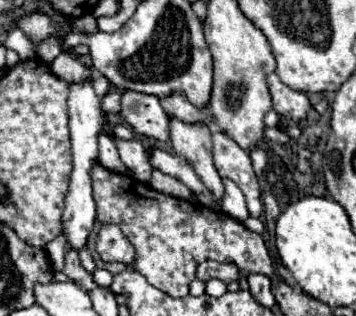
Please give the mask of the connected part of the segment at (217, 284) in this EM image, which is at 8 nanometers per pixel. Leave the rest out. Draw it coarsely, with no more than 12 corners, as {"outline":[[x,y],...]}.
{"outline":[[209,279],[207,289],[211,297],[221,297],[227,285],[221,279]]}

